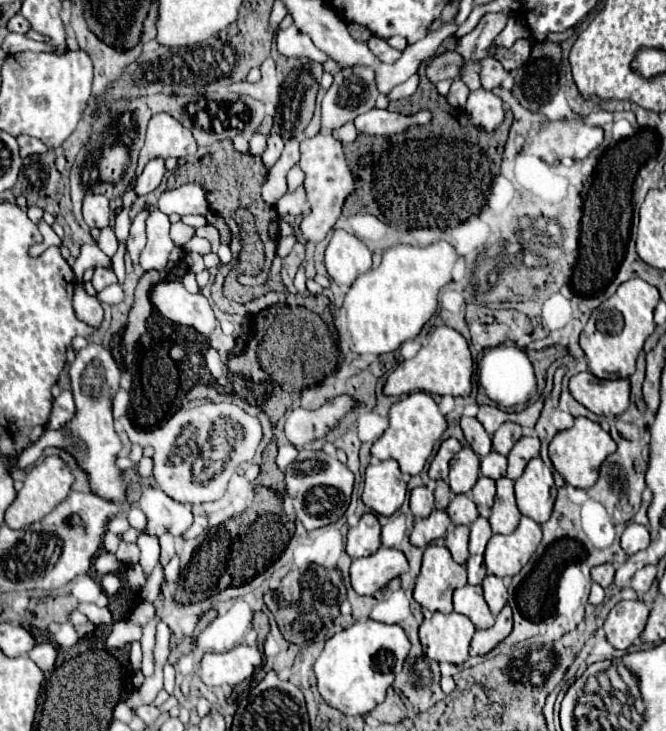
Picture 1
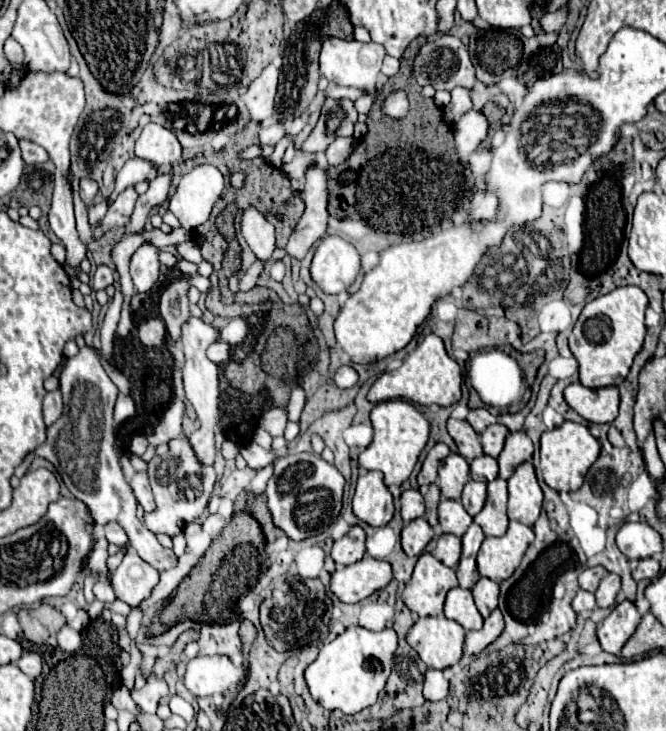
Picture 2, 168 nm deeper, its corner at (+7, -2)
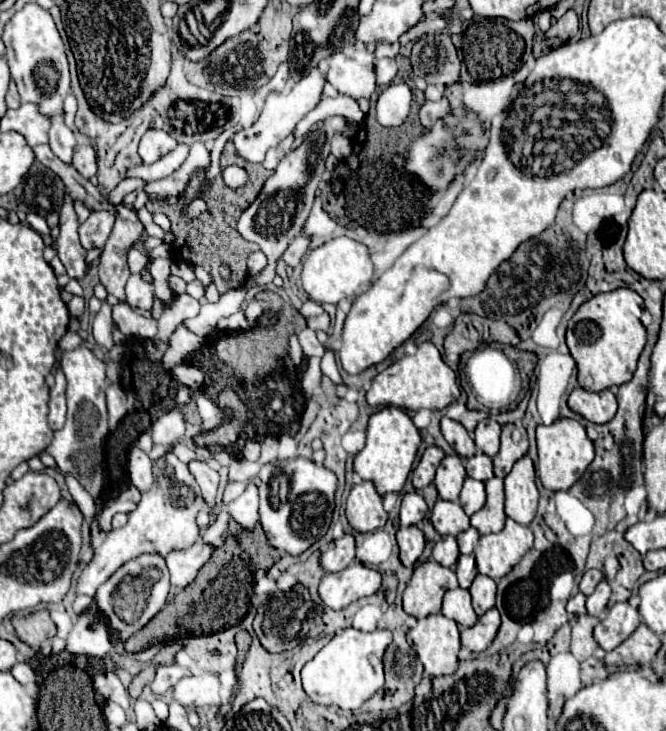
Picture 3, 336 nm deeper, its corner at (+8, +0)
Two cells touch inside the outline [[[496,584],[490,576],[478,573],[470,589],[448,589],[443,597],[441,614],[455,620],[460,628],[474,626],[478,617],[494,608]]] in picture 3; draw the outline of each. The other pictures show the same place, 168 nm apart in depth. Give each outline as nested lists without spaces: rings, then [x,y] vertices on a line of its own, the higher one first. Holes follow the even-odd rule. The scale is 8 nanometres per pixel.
[[[479,574],[470,586],[471,602],[478,617],[494,608],[496,601],[496,581],[490,576]]]
[[[459,587],[446,591],[441,614],[455,620],[460,628],[474,626],[478,621],[469,589]]]

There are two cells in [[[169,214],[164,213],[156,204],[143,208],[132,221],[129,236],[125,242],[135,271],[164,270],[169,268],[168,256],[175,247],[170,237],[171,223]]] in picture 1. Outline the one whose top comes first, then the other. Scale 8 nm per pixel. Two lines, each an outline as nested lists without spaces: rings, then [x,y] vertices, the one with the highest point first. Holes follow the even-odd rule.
[[[150,204],[143,208],[147,218],[145,221],[145,233],[147,241],[140,255],[142,271],[164,270],[169,268],[168,256],[175,247],[170,237],[171,223],[169,214],[164,213],[156,204]]]
[[[140,211],[140,213],[136,215],[132,221],[130,233],[125,242],[126,250],[132,261],[132,266],[137,272],[140,272],[141,270],[141,265],[139,262],[140,255],[142,254],[147,241],[147,235],[145,233],[146,218],[147,215],[145,211]]]

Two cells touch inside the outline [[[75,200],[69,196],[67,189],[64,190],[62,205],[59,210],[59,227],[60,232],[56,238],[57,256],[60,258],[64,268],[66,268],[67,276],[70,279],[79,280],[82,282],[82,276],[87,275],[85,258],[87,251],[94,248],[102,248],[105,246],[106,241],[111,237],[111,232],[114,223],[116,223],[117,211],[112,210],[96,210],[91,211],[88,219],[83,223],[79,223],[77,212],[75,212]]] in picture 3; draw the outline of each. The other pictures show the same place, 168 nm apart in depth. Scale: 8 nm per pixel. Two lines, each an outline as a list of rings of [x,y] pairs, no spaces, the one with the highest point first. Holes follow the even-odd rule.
[[[67,189],[64,190],[62,205],[59,210],[60,232],[56,238],[57,256],[60,258],[67,276],[70,279],[82,282],[82,276],[87,275],[85,258],[87,250],[82,247],[79,240],[78,229],[80,227],[77,212],[75,212],[75,200],[69,196]]]
[[[115,209],[91,211],[88,219],[80,223],[78,229],[82,247],[89,251],[105,246],[106,241],[111,237],[117,215]]]

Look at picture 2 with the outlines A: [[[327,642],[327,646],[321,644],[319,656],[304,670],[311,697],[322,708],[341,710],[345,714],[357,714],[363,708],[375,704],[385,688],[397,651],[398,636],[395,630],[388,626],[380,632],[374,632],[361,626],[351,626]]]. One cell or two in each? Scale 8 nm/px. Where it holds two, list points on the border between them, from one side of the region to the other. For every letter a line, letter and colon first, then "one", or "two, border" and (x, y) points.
A: one

